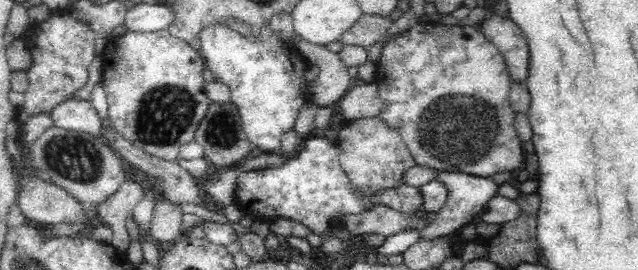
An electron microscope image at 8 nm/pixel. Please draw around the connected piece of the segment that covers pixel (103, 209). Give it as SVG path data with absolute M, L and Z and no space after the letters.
M126 180L110 199L96 205L94 219L113 230L111 246L116 247L118 251L124 252L130 247L125 221L127 215L132 214L134 207L144 197L145 187L142 183L138 184L136 181Z

